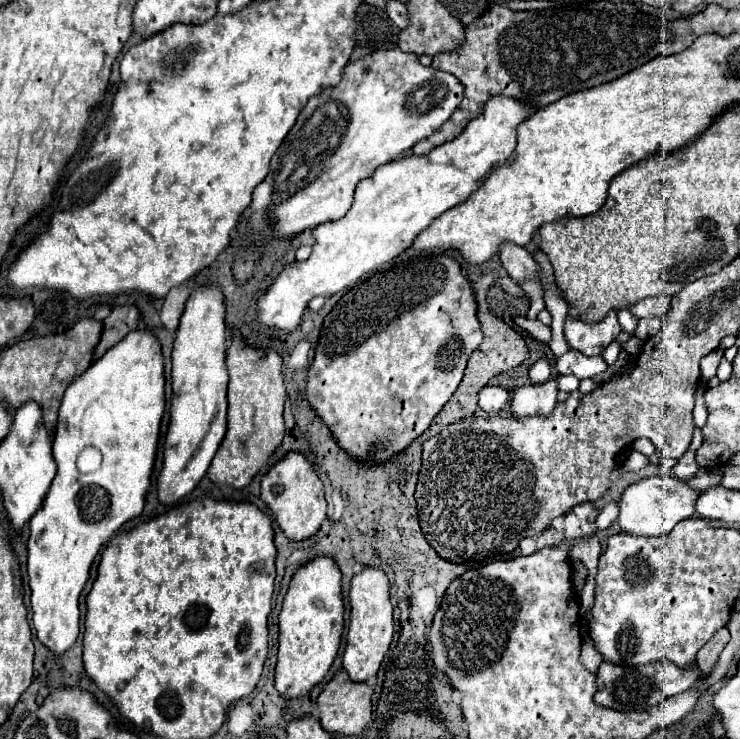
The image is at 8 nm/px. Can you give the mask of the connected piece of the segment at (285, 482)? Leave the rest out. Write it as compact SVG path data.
M288 452L278 464L274 464L262 478L262 500L266 502L272 518L288 540L300 542L314 536L326 518L326 500L320 478L308 460L298 452Z

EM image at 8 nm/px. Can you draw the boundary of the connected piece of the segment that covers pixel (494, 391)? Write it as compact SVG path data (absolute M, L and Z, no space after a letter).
M484 386L478 392L478 408L484 412L498 412L508 404L508 390L500 386Z

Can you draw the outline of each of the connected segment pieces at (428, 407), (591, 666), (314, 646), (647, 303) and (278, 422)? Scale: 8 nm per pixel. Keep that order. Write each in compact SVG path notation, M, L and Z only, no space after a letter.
M416 254L416 258L410 258L408 262L396 264L394 268L390 268L386 272L376 272L368 280L364 280L364 282L356 284L354 288L350 288L340 298L340 302L332 308L332 312L324 318L324 326L322 326L320 340L318 340L318 346L316 346L316 356L314 356L312 366L308 370L306 400L308 400L310 408L316 414L322 416L322 420L328 426L328 430L332 432L334 440L338 442L338 446L342 450L348 452L348 456L352 456L358 462L364 462L364 466L372 466L374 462L376 464L384 464L384 462L392 460L392 456L398 456L400 452L404 452L404 448L408 448L408 444L412 444L420 434L424 434L428 430L428 426L434 420L434 416L452 398L454 390L458 388L458 384L460 384L460 380L464 376L464 368L466 368L466 362L468 362L470 354L480 344L482 344L482 330L480 330L480 322L476 318L474 292L470 288L470 282L462 276L458 262L454 262L448 256Z
M586 640L586 642L582 644L580 662L582 662L582 666L584 666L588 672L592 672L592 674L596 674L598 666L602 664L602 658L600 658L600 654L596 654L596 652L594 652L594 646L592 646L592 642L590 642L590 640Z
M314 558L298 568L278 616L278 664L274 684L282 698L302 698L322 682L340 648L344 628L344 604L340 598L340 570L332 558Z
M660 294L660 296L654 296L654 298L644 298L636 304L632 304L628 310L636 316L636 318L648 318L648 316L666 316L668 308L670 308L670 296L666 294Z
M234 336L230 348L226 350L228 368L228 432L220 450L216 452L212 466L208 468L208 478L218 486L230 486L242 490L252 482L260 468L270 460L284 438L284 402L286 386L282 378L282 358L270 350L260 352L242 344Z

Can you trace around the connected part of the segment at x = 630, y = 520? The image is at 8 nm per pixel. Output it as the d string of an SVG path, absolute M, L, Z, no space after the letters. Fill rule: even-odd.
M672 476L642 478L622 492L618 516L620 532L632 536L666 536L680 520L696 514L694 512L696 496L698 490L692 490L684 480L676 480Z

